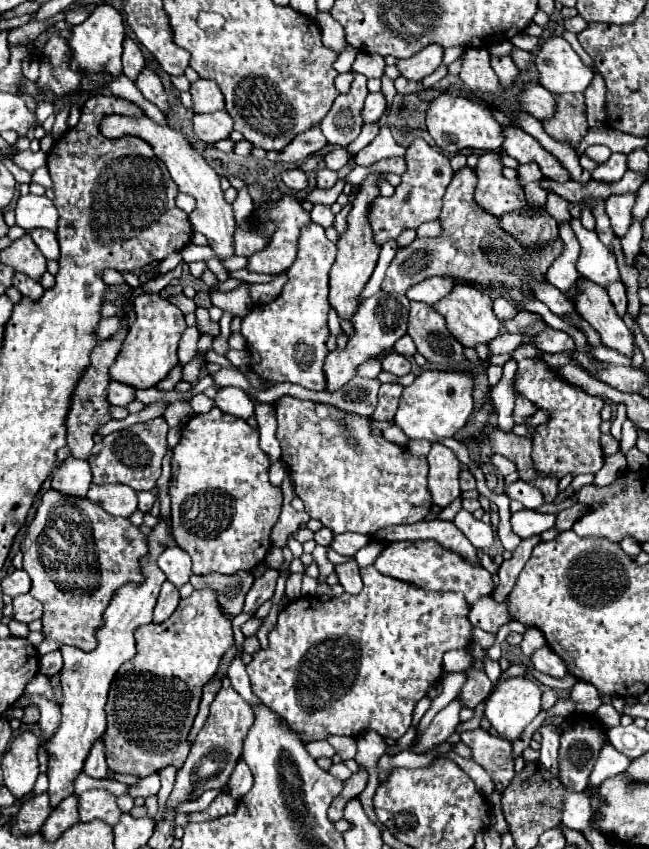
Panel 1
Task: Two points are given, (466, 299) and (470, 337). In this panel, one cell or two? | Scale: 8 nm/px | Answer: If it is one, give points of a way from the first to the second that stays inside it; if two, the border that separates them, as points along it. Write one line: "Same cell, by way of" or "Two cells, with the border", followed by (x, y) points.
Same cell, by way of (484, 315), (478, 338)

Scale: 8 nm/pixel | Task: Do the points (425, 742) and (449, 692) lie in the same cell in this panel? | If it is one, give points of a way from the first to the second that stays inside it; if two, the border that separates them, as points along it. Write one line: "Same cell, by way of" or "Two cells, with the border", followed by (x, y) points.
Two cells, with the border (418, 734), (430, 726), (436, 714), (442, 708), (446, 708), (454, 698), (457, 698)

